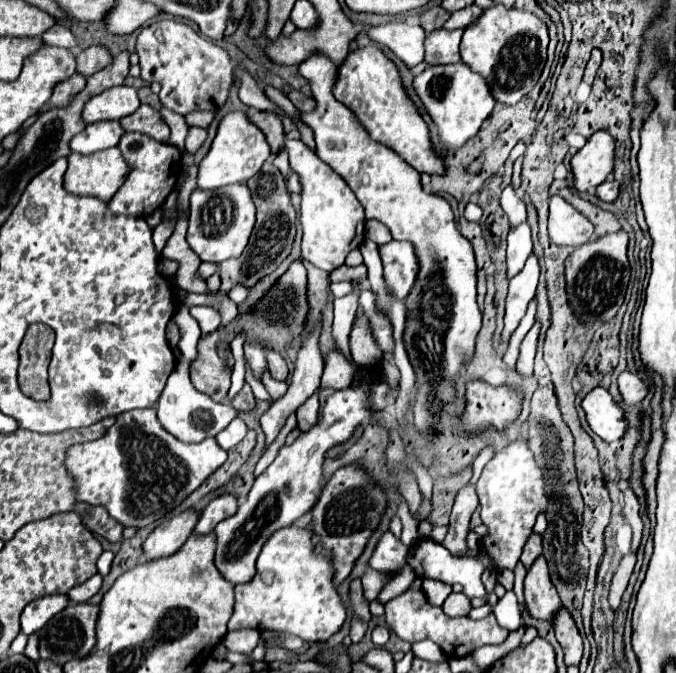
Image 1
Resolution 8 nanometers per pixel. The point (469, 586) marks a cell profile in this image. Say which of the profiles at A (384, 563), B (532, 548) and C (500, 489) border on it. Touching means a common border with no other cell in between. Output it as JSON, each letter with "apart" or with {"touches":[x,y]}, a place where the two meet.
{"A":{"touches":[408,556]},"B":"apart","C":{"touches":[485,557]}}

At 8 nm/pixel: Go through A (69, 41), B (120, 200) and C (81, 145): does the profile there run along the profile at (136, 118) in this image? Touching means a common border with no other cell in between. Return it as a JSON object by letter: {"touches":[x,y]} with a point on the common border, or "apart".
{"A":"apart","B":{"touches":[148,135]},"C":{"touches":[122,126]}}

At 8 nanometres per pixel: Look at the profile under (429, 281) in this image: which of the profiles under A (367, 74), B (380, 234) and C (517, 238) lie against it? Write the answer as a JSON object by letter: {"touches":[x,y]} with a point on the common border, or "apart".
{"A":{"touches":[367,131]},"B":{"touches":[384,225]},"C":"apart"}

